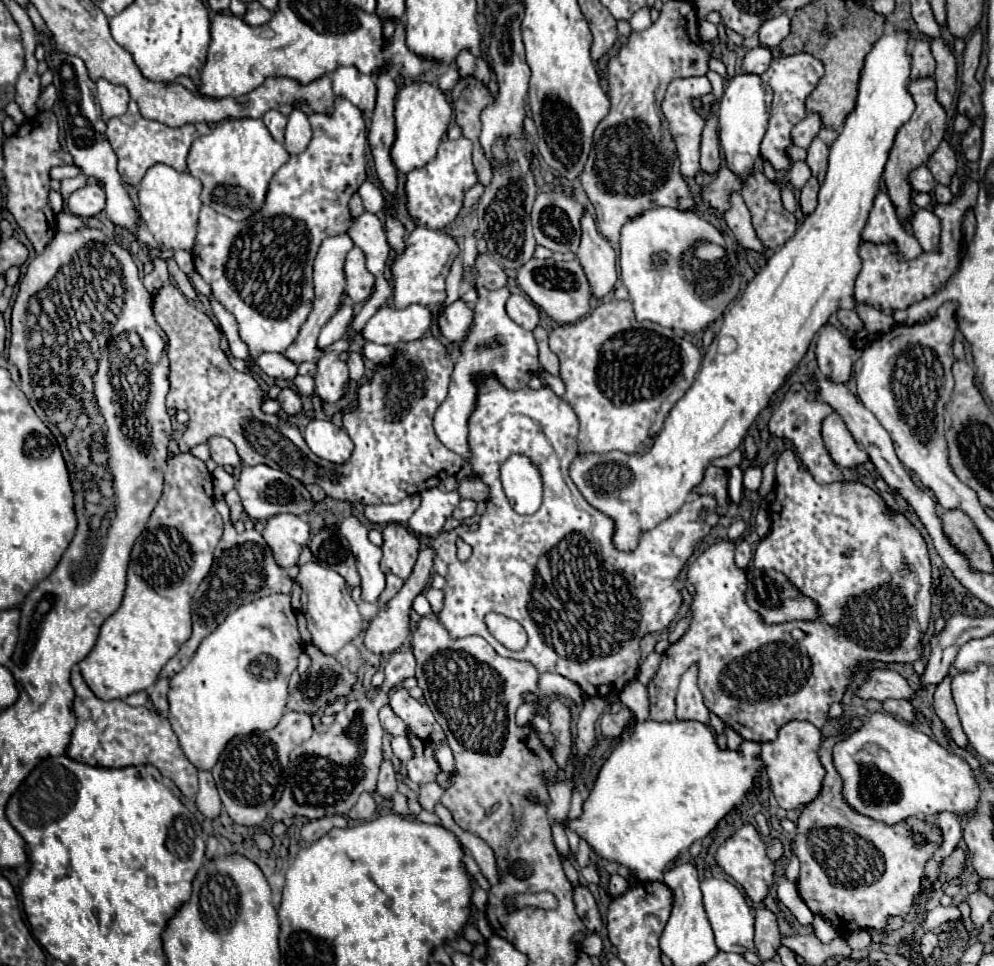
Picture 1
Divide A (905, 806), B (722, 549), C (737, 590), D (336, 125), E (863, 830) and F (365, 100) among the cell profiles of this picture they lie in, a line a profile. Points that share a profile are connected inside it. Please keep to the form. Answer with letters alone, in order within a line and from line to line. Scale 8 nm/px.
A
B C
D
E
F

